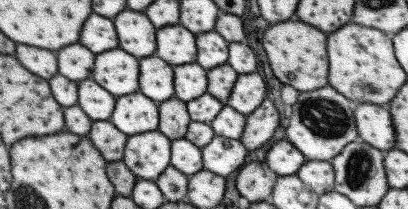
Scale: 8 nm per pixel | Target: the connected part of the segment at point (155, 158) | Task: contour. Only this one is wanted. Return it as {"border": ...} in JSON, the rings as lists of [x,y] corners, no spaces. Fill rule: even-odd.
{"border":[[[157,130],[133,134],[121,160],[137,179],[154,181],[170,165],[170,146],[170,140]]]}

